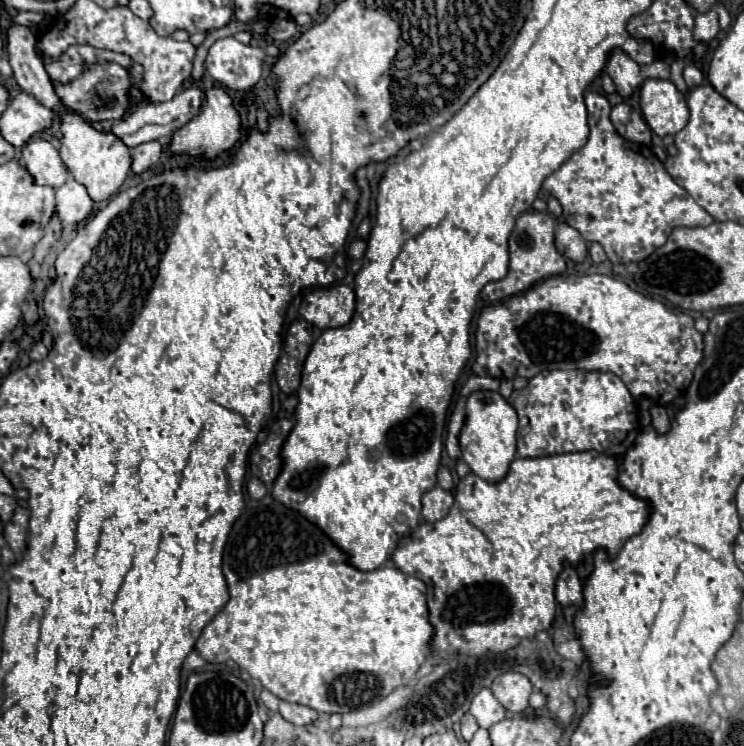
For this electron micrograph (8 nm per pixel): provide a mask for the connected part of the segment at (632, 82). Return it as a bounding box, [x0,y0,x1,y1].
[606,50,670,98]

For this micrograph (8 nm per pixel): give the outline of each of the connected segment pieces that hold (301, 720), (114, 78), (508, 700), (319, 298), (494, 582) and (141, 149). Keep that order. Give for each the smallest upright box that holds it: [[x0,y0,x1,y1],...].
[[280,702,318,724],[56,64,130,124],[492,672,534,714],[300,284,354,330],[392,450,652,656],[132,140,162,174]]

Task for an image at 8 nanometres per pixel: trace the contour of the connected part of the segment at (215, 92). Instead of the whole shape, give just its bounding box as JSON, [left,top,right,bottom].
[170,88,240,158]

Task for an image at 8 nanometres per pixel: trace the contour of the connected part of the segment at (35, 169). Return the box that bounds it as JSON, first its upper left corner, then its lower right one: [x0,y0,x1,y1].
[22,138,68,188]

